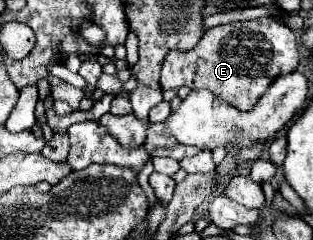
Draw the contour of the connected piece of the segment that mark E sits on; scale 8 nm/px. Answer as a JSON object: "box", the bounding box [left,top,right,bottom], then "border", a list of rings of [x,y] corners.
{"box":[161,18,297,110],"border":[[[273,18],[233,22],[209,28],[201,42],[189,52],[171,50],[163,62],[161,88],[205,88],[239,110],[251,110],[265,90],[283,74],[297,70],[295,34]]]}

